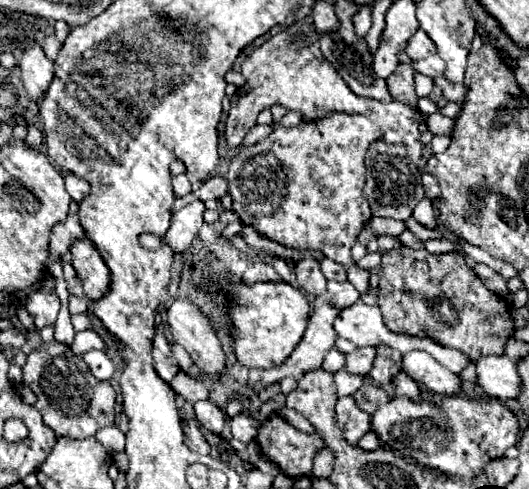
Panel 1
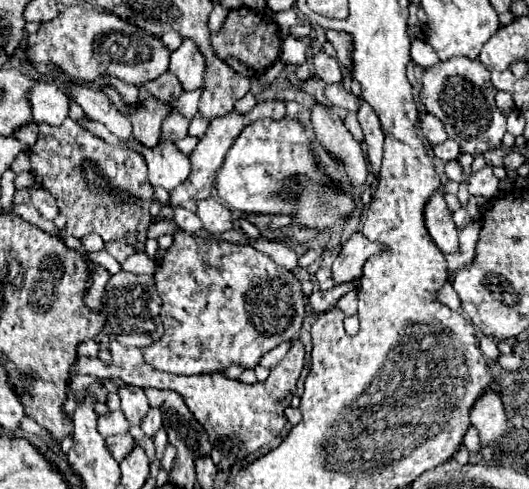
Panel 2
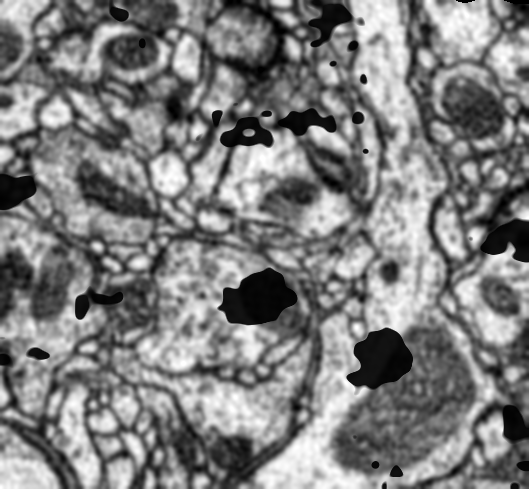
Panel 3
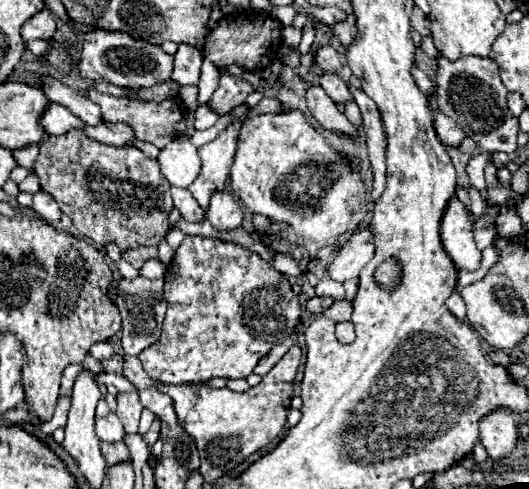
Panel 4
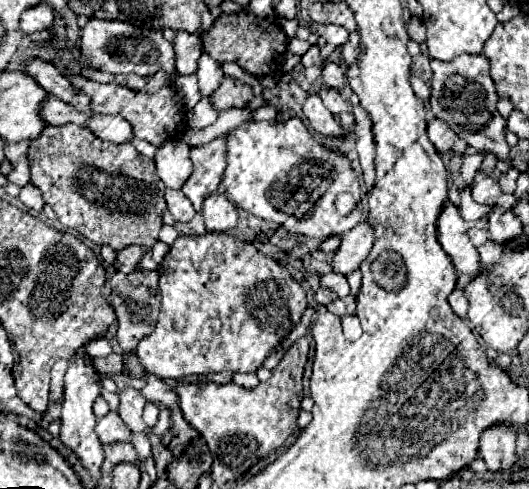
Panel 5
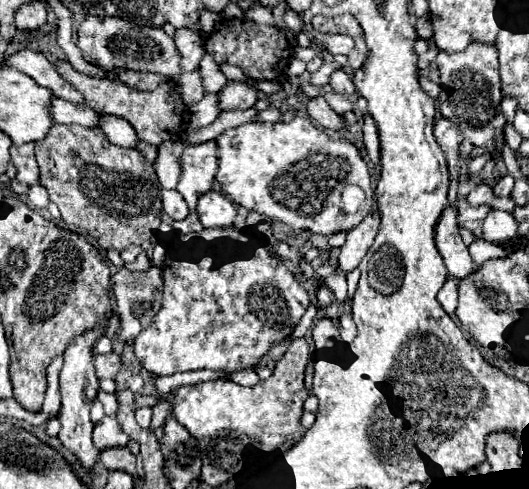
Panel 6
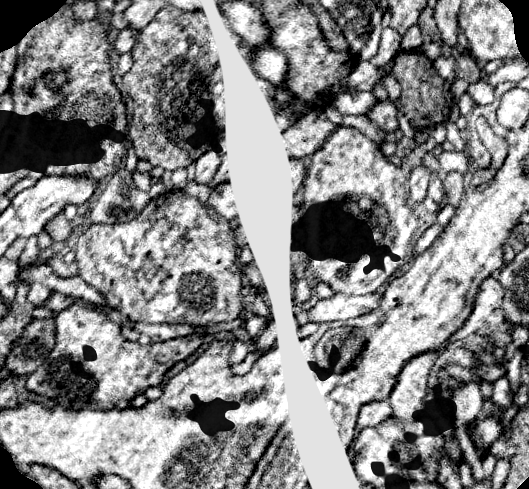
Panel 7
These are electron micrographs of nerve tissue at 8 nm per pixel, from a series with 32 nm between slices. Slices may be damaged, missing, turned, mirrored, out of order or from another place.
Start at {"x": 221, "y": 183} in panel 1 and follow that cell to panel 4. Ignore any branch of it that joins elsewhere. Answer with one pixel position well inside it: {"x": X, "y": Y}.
{"x": 318, "y": 305}

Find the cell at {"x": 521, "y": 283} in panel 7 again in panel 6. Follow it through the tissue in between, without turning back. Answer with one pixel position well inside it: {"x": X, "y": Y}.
{"x": 469, "y": 92}

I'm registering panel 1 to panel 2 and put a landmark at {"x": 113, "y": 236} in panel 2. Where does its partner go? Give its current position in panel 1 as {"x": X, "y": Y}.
{"x": 414, "y": 252}

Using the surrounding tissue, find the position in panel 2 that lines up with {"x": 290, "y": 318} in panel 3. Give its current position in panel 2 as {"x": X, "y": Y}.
{"x": 286, "y": 321}

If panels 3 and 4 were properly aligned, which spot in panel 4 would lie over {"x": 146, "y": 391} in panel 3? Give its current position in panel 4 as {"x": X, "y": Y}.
{"x": 148, "y": 396}

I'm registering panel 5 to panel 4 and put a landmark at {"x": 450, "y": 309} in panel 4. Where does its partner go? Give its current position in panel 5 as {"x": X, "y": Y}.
{"x": 451, "y": 308}

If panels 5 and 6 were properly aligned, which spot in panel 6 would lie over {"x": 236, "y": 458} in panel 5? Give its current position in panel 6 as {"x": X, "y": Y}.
{"x": 228, "y": 456}

